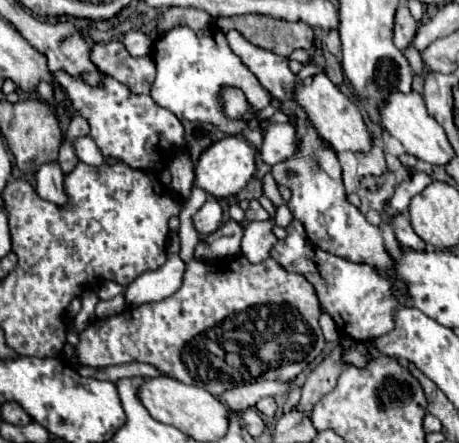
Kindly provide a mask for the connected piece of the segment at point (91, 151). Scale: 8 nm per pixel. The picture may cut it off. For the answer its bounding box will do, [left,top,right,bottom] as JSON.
[73,136,115,166]

